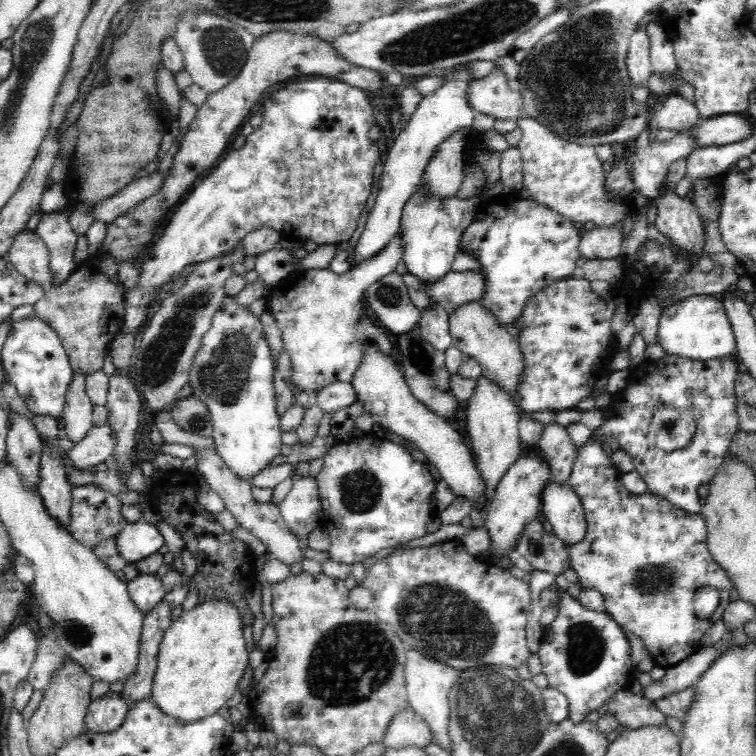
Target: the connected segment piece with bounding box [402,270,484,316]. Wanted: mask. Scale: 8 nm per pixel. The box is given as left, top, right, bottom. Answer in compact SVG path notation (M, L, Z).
M470 270L462 273L448 272L432 285L426 285L424 281L417 280L408 273L402 276L402 281L408 288L425 291L432 303L440 305L450 316L464 304L479 302L484 295L483 276Z

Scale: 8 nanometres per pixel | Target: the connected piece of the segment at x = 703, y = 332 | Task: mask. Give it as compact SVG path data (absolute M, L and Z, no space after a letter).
M708 295L692 296L662 310L656 343L664 349L666 356L707 361L735 353L736 342L732 327L723 302L717 298Z

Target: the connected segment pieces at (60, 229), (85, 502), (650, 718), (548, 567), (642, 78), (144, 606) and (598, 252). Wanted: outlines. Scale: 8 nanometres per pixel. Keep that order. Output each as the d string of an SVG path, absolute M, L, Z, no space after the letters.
M56 213L44 215L34 231L48 249L54 285L60 285L78 267L74 261L78 235L73 231L69 218Z
M94 484L77 486L72 489L69 532L80 544L93 550L102 541L115 537L128 524L122 515L122 507L123 502L115 494L99 486Z
M620 690L604 704L603 711L612 713L626 729L639 729L648 725L666 725L666 718L656 709L654 702L641 694Z
M542 519L528 523L515 545L516 556L526 559L534 569L552 572L555 576L572 569L568 547L544 531Z
M638 29L631 36L631 43L626 54L628 81L632 81L632 88L646 86L650 75L654 74L650 56L650 42L646 29Z
M138 573L133 579L126 581L126 588L132 602L142 614L155 608L167 594L161 577L152 574Z
M596 227L579 242L579 257L606 260L621 257L622 233L618 227Z

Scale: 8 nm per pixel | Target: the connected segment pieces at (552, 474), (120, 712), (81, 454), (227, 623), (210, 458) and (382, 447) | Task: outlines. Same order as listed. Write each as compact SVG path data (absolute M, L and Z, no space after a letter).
M558 423L546 425L538 448L548 464L548 479L552 483L568 482L577 455L577 446L566 433L566 427Z
M108 690L92 701L87 708L85 728L88 731L106 734L116 730L127 716L127 704L119 692Z
M107 420L102 426L93 426L87 435L68 451L75 468L89 470L112 456L116 438L109 425Z
M213 600L186 610L172 621L157 652L157 668L153 676L151 697L160 710L171 718L194 722L220 711L238 690L238 683L249 668L244 625L240 611L228 600Z
M196 448L196 454L198 472L203 474L201 476L210 485L210 488L213 488L222 497L225 508L236 517L241 528L249 530L256 538L259 538L260 542L266 546L266 552L274 555L278 561L286 564L286 566L290 567L296 563L302 564L306 559L304 550L299 545L299 539L288 530L288 526L286 526L278 510L279 505L274 505L271 502L260 504L254 501L252 493L250 493L251 486L244 479L239 478L235 472L229 470L216 451Z
M369 433L350 441L335 443L323 458L323 468L315 478L320 499L320 528L331 538L332 561L344 564L363 562L390 546L400 546L410 540L422 538L437 511L432 506L437 481L430 474L430 465L408 449L402 442L390 437L378 437Z

